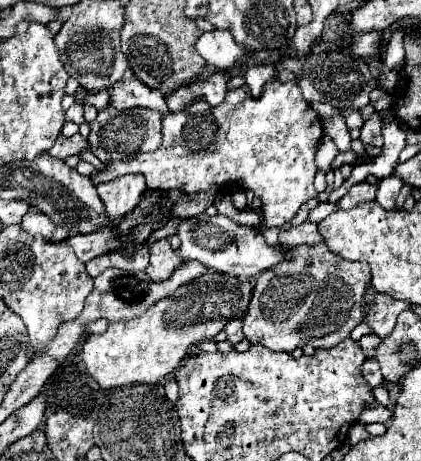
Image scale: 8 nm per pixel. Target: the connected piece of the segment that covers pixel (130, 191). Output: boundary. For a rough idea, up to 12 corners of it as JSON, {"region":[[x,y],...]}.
{"region":[[142,173],[98,185],[106,217],[130,213],[146,189]]}

